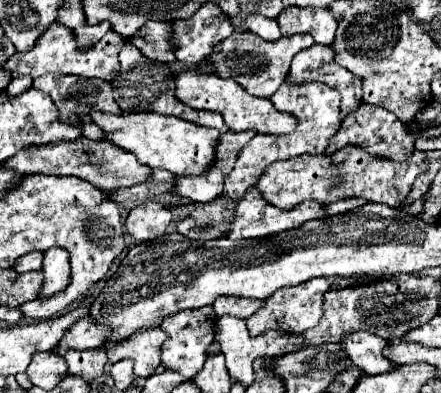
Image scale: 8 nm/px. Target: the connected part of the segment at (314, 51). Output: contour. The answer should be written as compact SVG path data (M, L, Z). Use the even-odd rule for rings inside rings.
M312 45L300 51L290 67L290 81L306 83L320 81L342 95L342 117L352 113L362 101L360 77L352 75L348 69L336 65L332 47L328 45Z

